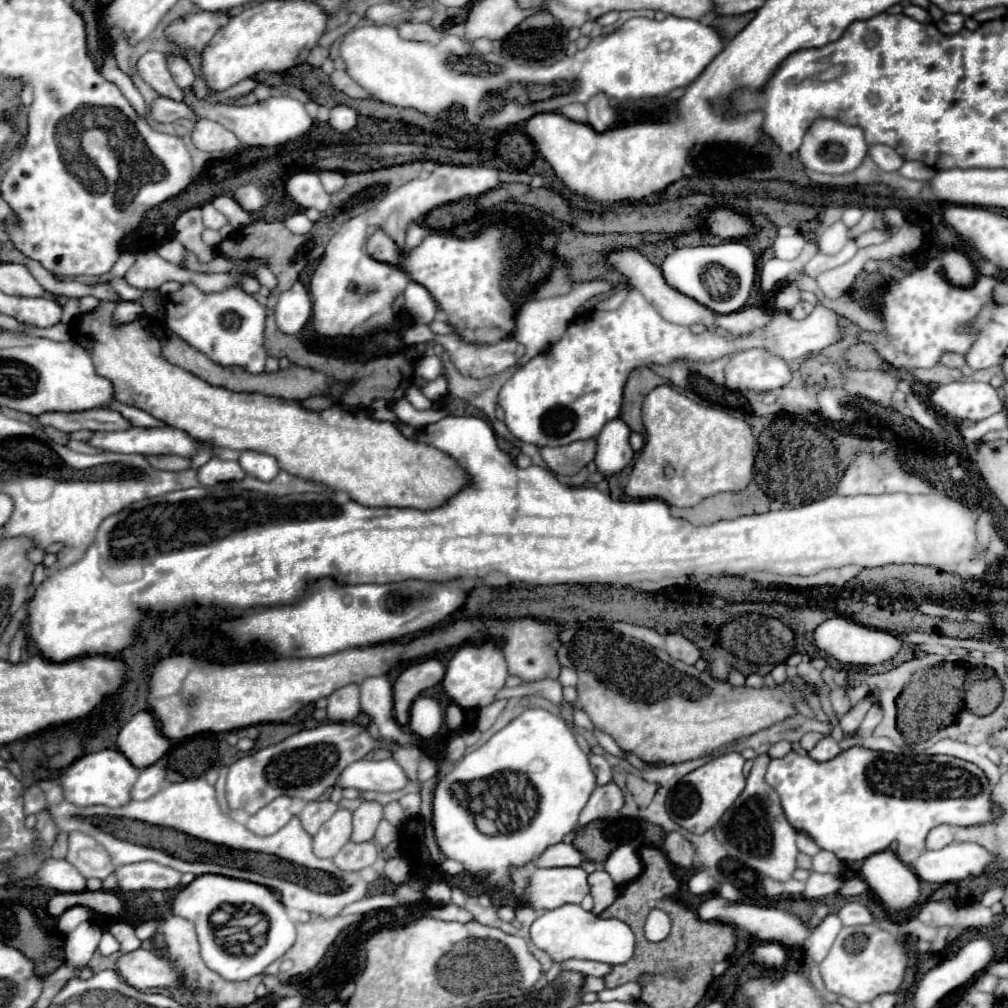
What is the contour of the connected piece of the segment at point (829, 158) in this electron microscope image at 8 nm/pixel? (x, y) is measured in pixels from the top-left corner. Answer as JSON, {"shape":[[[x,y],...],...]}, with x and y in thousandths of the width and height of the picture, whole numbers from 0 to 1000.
{"shape":[[[817,116],[806,122],[806,126],[800,130],[798,140],[792,148],[800,168],[806,168],[812,172],[825,172],[825,174],[847,170],[859,156],[859,150],[861,150],[861,144],[857,140],[857,130],[853,126],[837,124],[829,118],[817,118]]]}

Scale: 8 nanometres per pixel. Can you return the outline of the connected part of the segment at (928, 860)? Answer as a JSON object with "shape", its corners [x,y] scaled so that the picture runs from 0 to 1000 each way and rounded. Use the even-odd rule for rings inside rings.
{"shape":[[[942,836],[931,844],[917,844],[907,856],[907,864],[921,876],[942,876],[976,866],[984,846],[968,836]]]}

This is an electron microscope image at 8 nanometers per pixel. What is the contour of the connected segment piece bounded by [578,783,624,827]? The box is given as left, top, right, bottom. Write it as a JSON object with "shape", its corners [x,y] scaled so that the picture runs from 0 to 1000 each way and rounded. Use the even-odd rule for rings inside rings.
{"shape":[[[601,777],[587,785],[573,814],[579,820],[591,813],[607,813],[615,807],[617,799],[619,799],[619,791],[617,791],[617,785],[613,783],[613,779]]]}

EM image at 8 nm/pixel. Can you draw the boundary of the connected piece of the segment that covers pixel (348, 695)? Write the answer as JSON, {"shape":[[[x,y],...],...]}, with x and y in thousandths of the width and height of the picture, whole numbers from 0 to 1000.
{"shape":[[[347,678],[325,691],[325,713],[327,715],[351,715],[357,707],[357,686],[353,678]]]}

